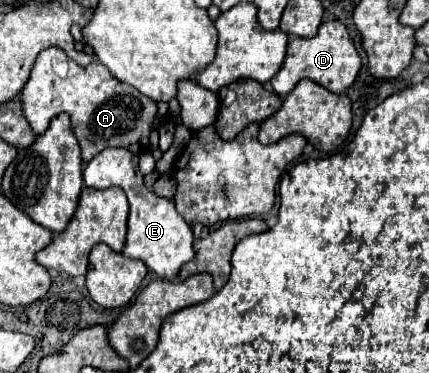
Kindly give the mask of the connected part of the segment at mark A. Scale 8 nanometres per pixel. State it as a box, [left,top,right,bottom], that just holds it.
[21,46,157,162]

